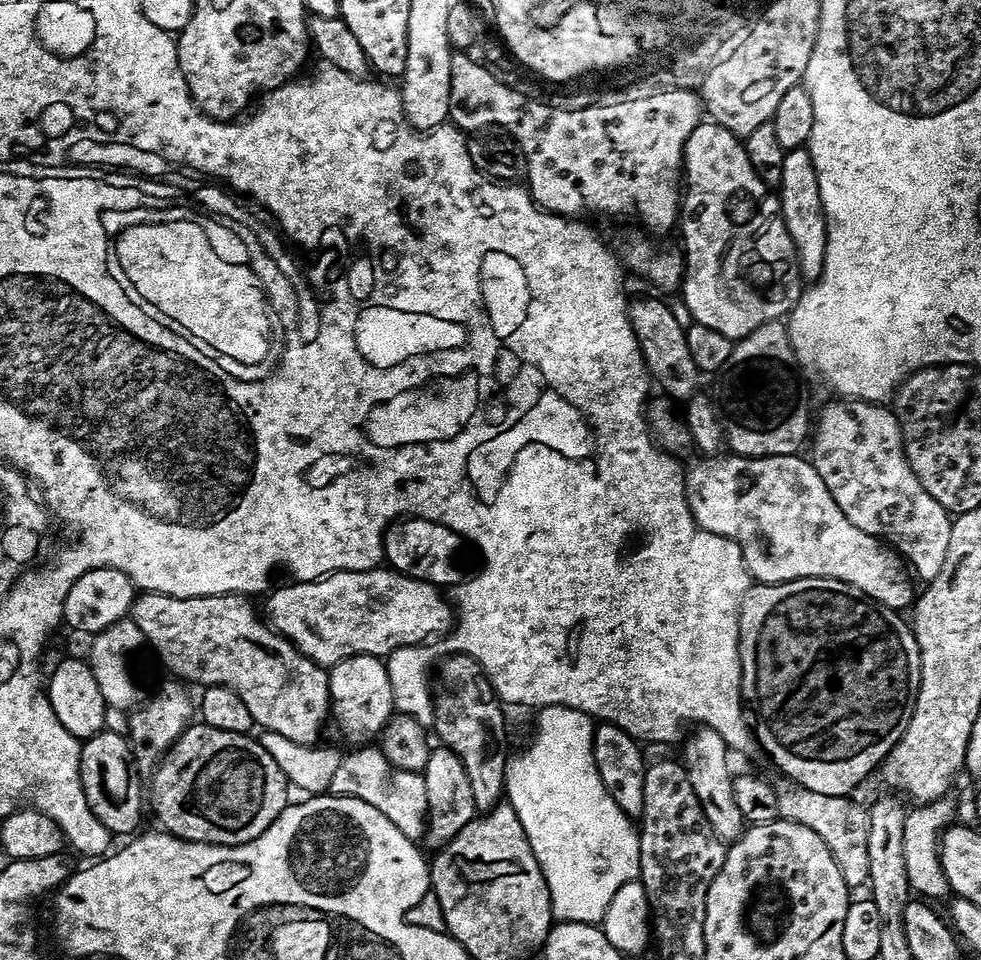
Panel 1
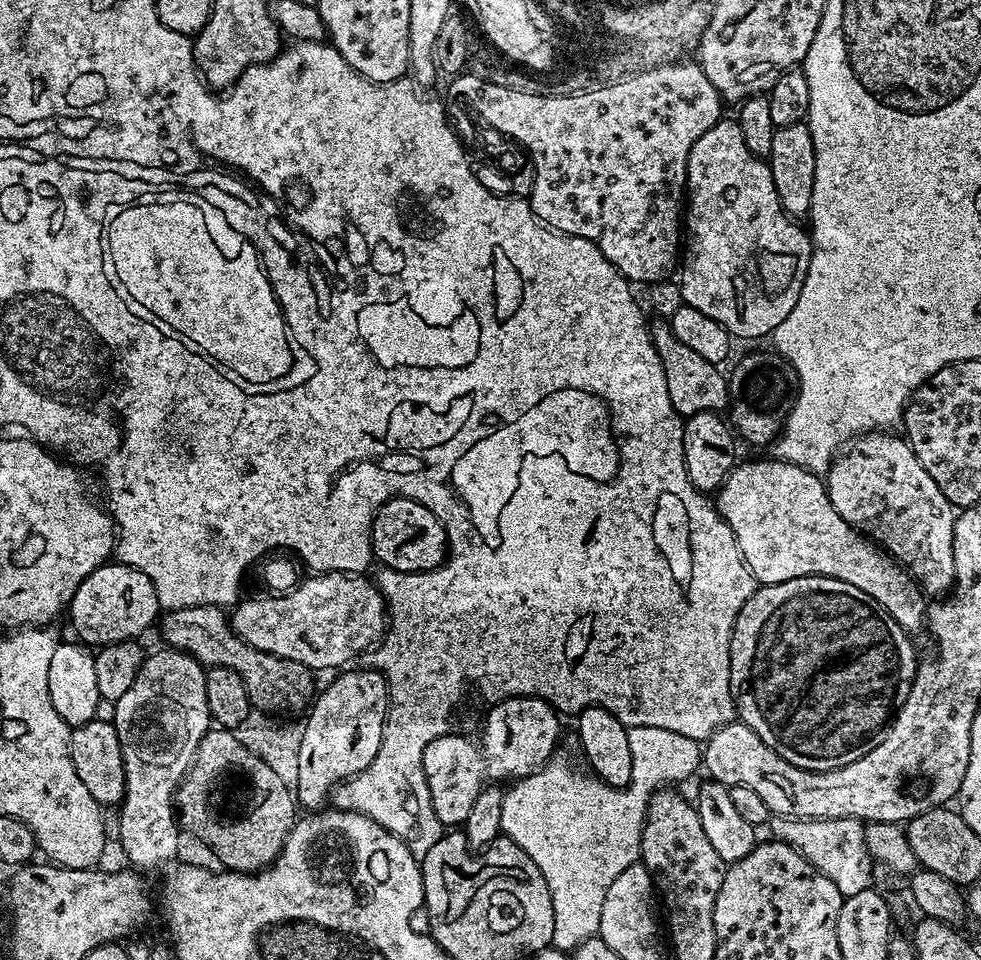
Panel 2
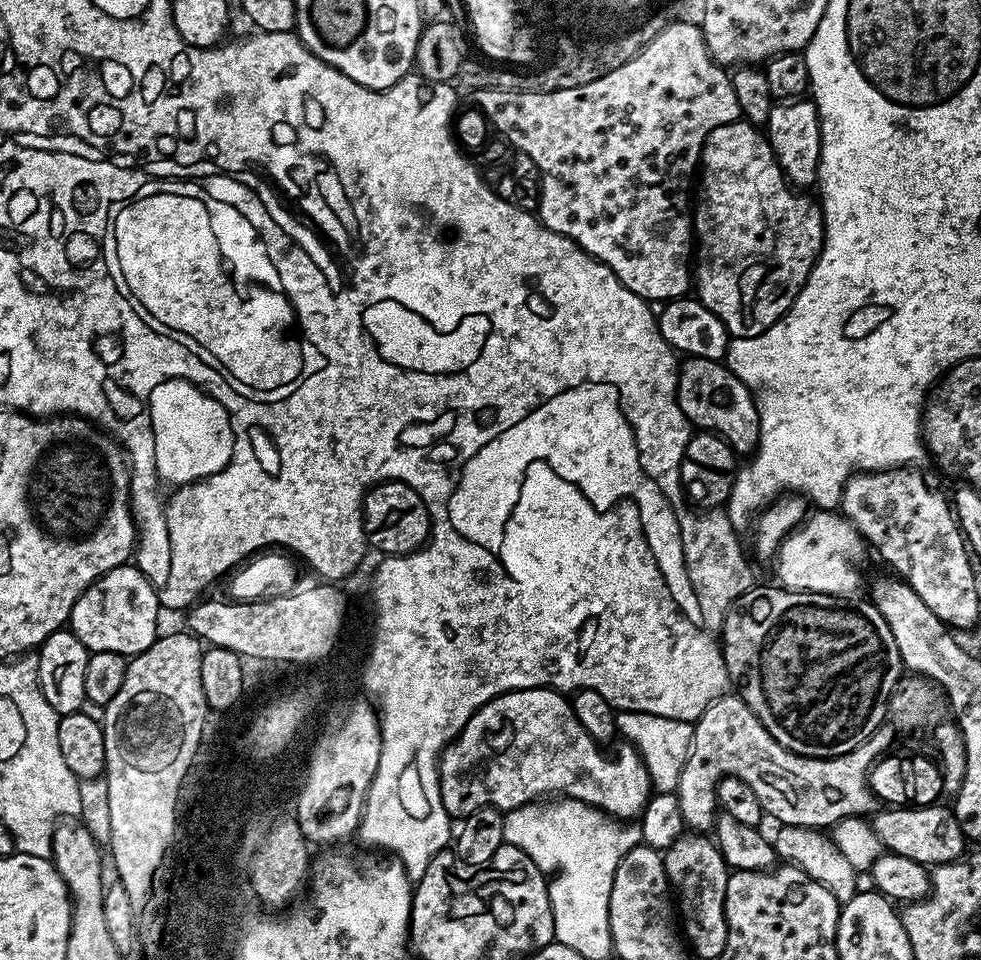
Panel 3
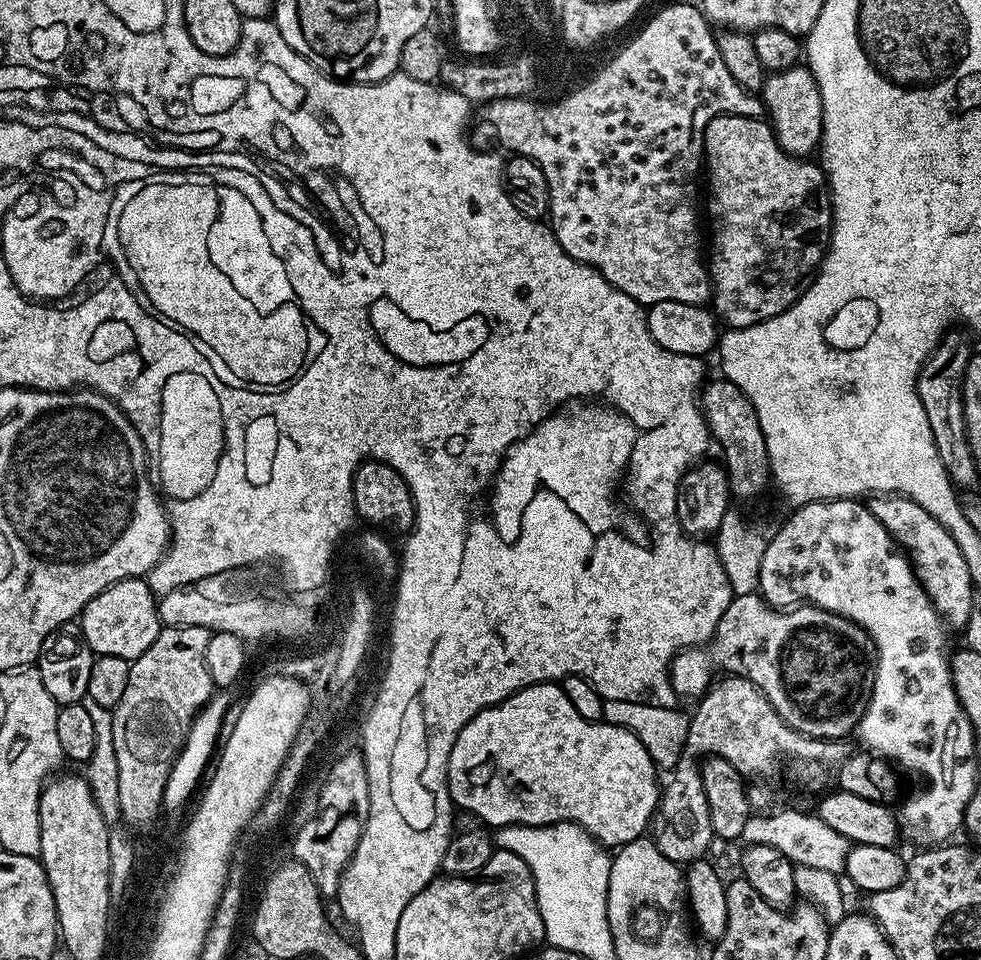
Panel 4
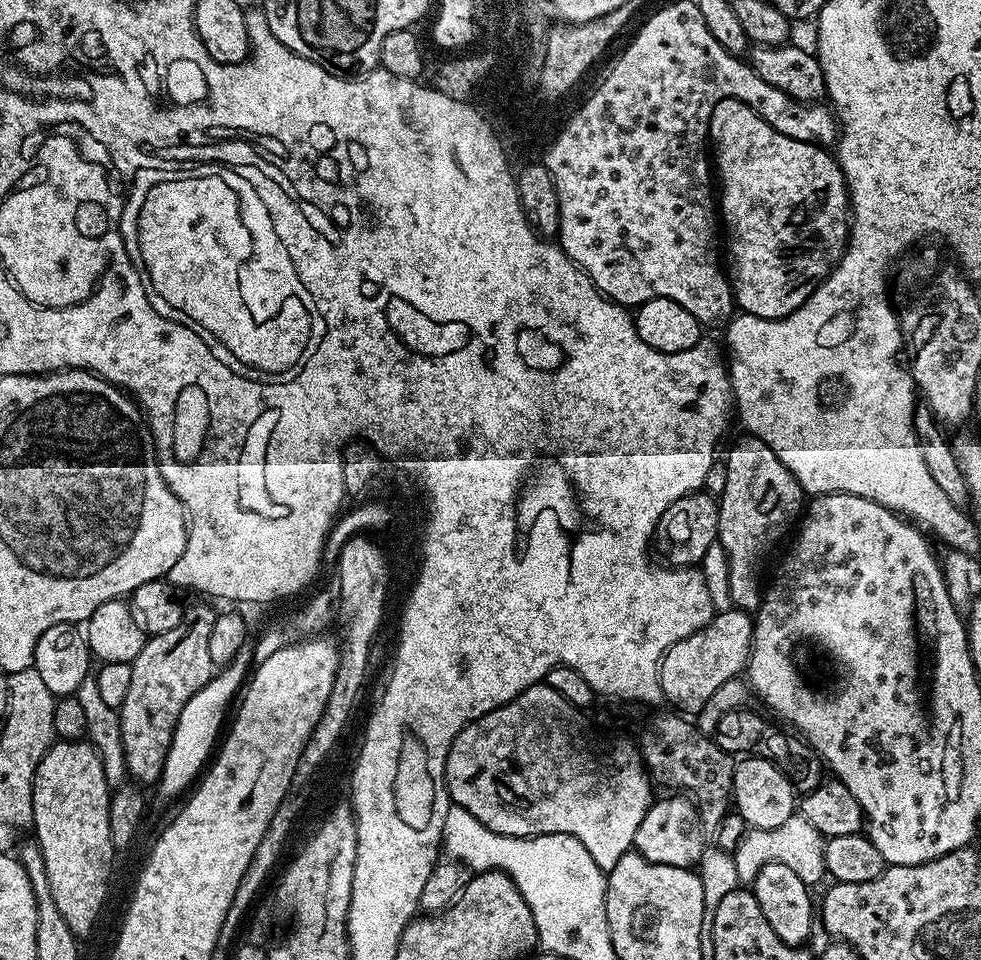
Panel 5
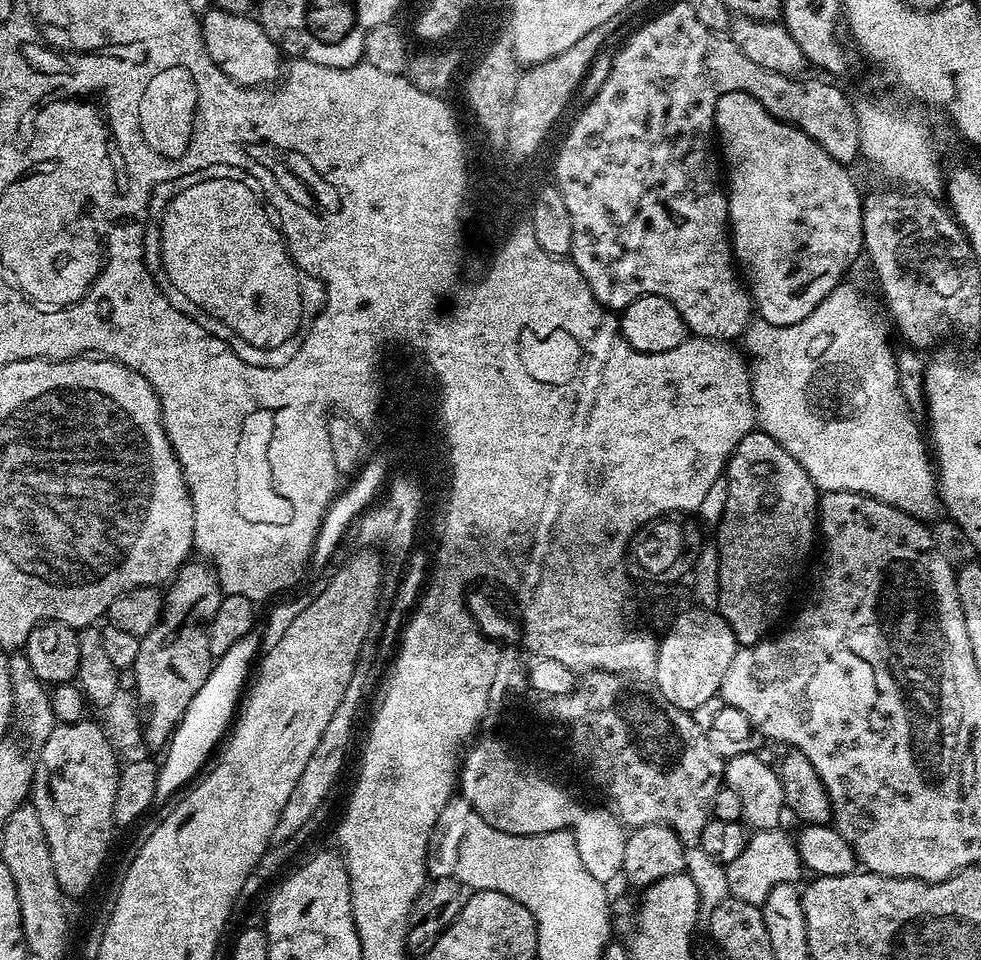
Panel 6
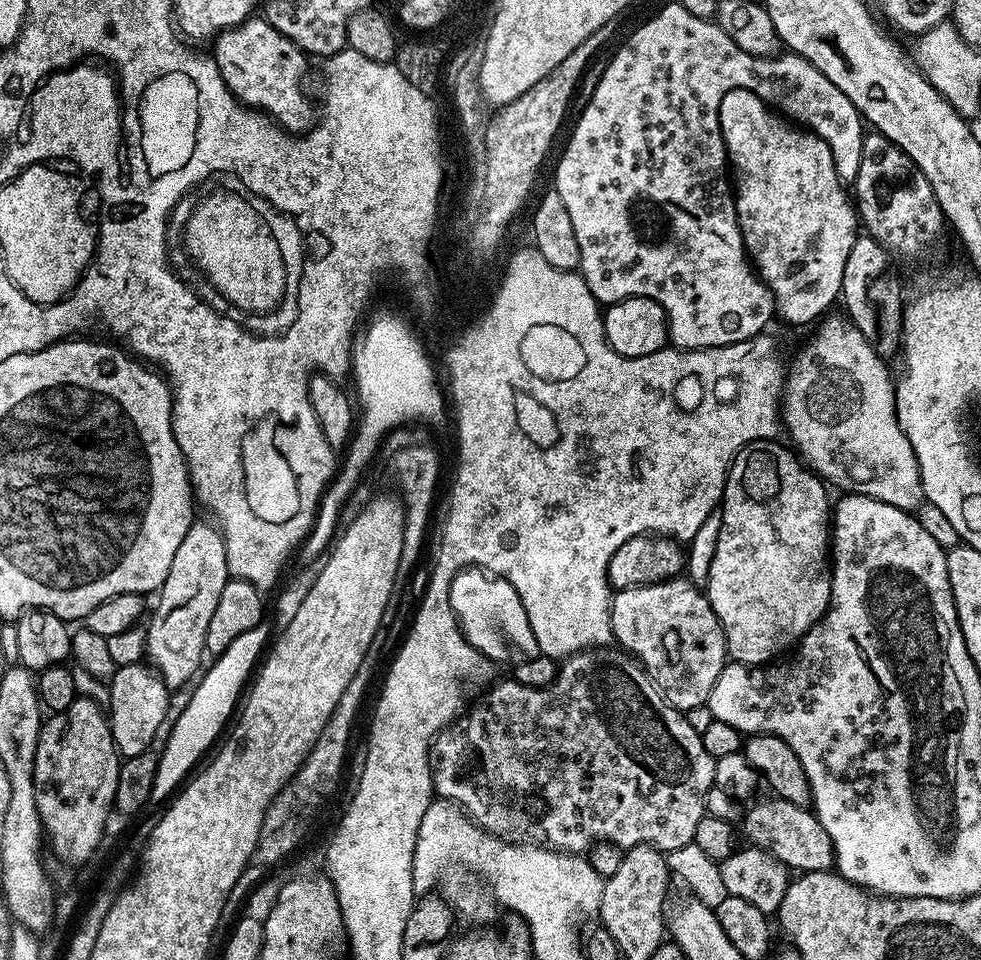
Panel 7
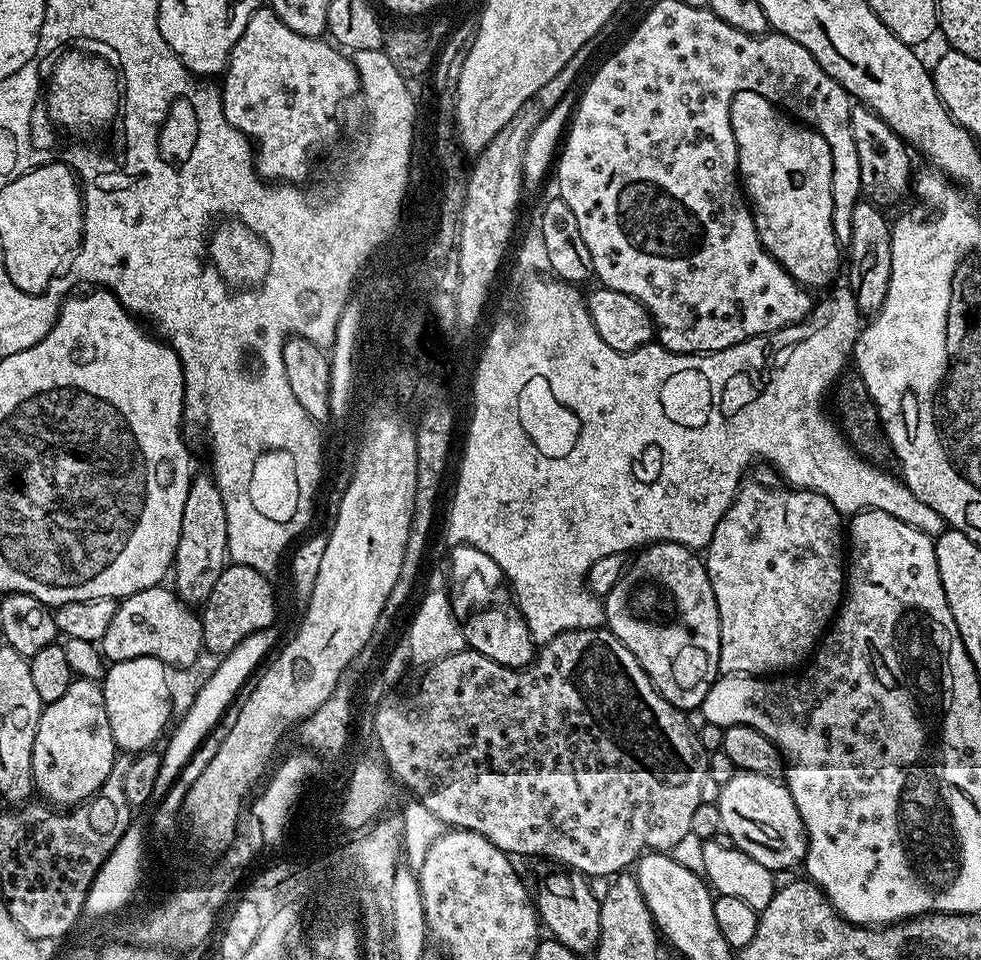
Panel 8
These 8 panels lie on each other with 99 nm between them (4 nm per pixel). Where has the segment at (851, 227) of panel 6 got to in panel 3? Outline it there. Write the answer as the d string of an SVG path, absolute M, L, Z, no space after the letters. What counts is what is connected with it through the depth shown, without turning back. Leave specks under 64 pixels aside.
M741 118L729 124L717 124L714 130L704 140L704 149L700 152L700 163L698 172L698 192L700 188L700 205L694 208L694 256L700 259L700 265L694 268L694 296L710 310L726 326L729 337L754 338L762 334L778 318L782 318L790 310L794 298L802 290L810 270L820 257L820 251L824 245L824 215L820 212L820 205L815 199L812 200L803 191L794 190L788 179L782 174L778 162L774 158L772 148L768 145L765 133L755 124L749 124Z

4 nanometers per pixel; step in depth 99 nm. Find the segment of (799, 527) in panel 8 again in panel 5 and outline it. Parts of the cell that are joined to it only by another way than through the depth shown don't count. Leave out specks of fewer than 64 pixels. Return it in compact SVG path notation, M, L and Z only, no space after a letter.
M743 439L729 450L728 461L724 464L724 489L718 492L720 509L716 538L728 559L733 605L741 612L752 614L759 609L762 599L762 583L756 567L772 544L787 534L792 523L792 527L797 523L806 508L806 493L766 442Z

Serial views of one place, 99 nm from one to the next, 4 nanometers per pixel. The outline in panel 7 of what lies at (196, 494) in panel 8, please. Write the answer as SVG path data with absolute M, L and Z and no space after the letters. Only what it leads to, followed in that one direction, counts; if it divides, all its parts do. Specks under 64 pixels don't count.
M197 519L186 530L186 538L182 538L182 546L174 553L174 562L170 566L170 574L166 574L166 582L158 590L160 601L156 604L156 613L146 627L146 656L152 659L151 667L157 676L164 680L169 690L180 688L183 684L191 685L201 671L200 663L206 660L206 626L210 626L210 618L214 618L214 610L218 607L218 597L229 579L226 562L226 546L224 534L215 523Z

